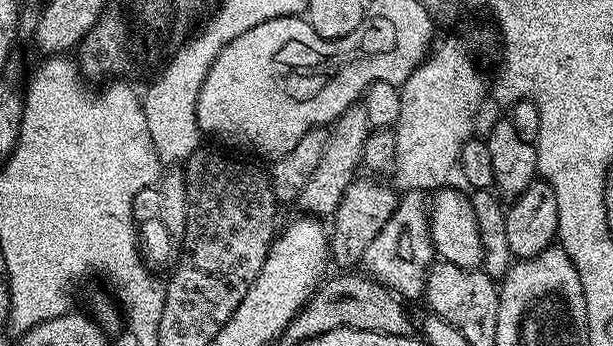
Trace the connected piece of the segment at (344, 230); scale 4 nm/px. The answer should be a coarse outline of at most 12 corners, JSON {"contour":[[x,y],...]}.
{"contour":[[355,177],[332,216],[328,241],[338,268],[361,263],[399,195]]}

